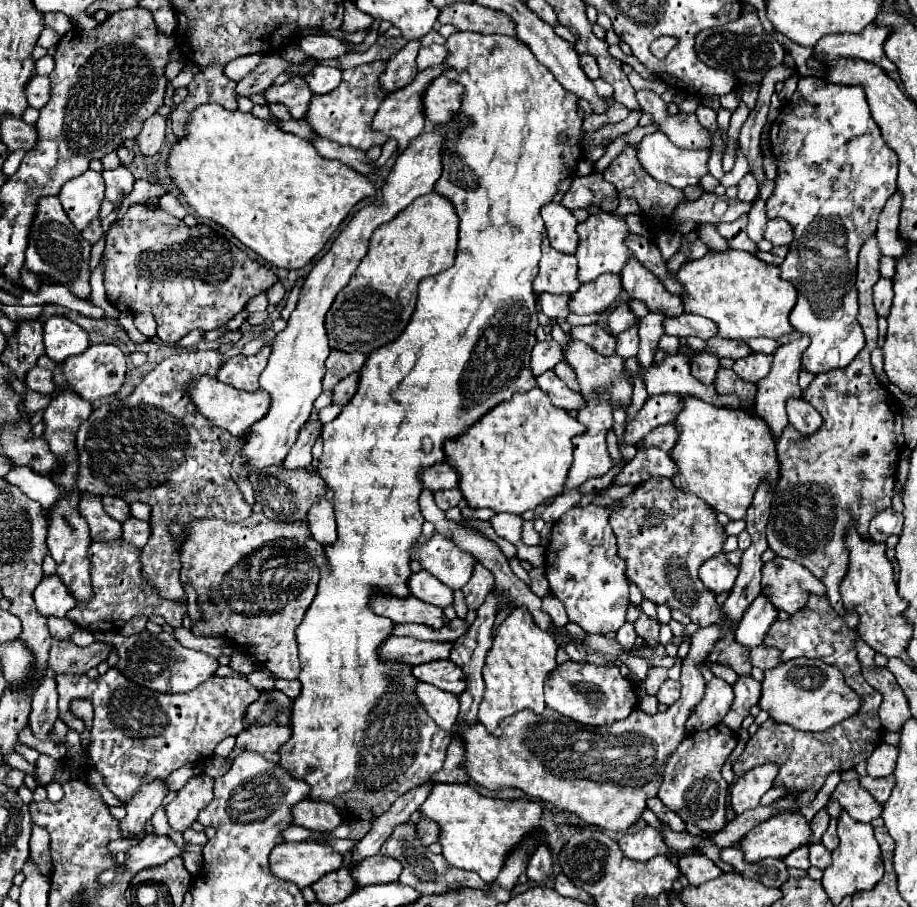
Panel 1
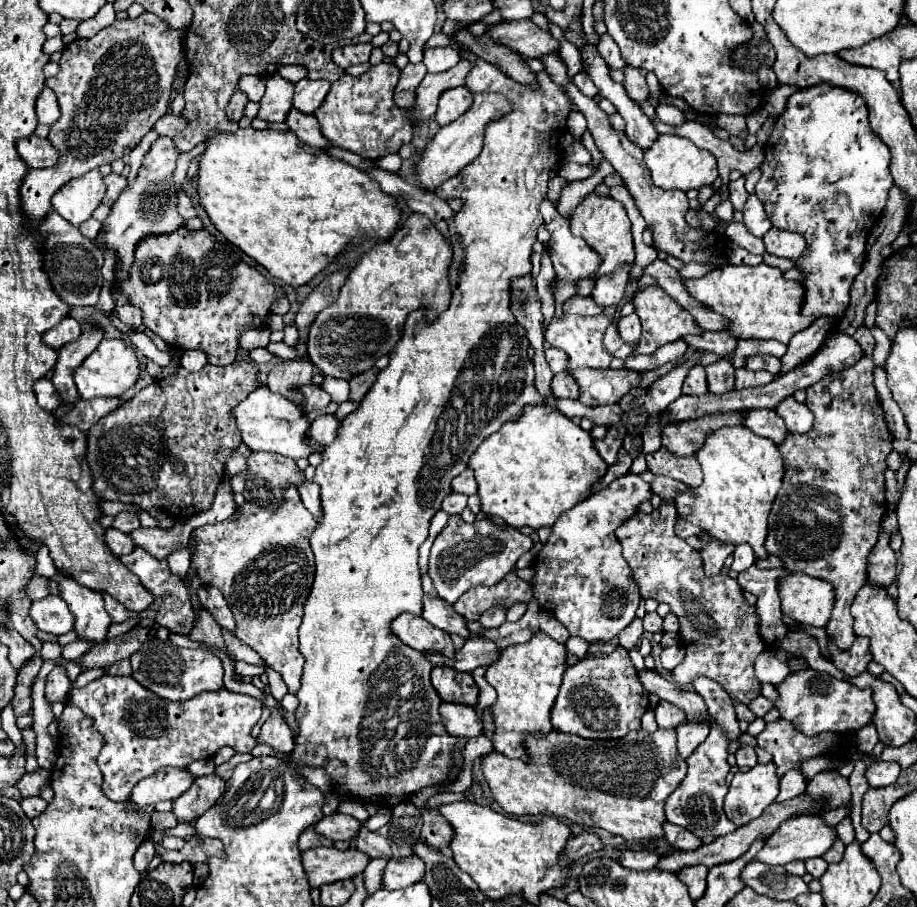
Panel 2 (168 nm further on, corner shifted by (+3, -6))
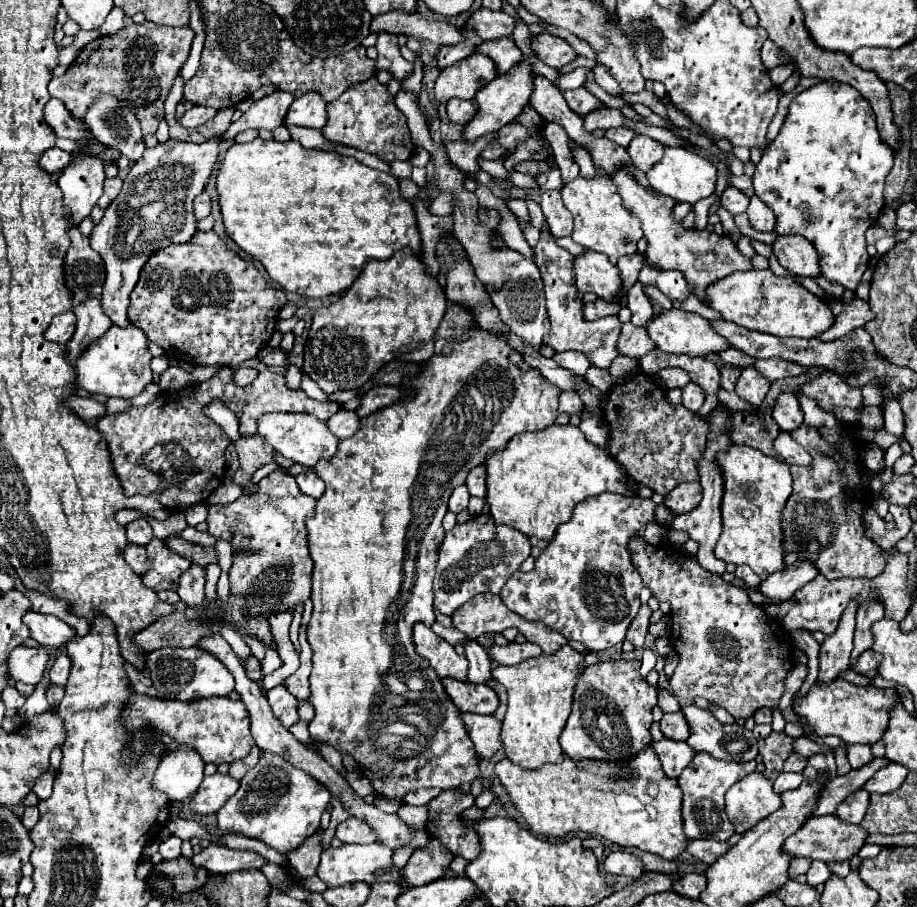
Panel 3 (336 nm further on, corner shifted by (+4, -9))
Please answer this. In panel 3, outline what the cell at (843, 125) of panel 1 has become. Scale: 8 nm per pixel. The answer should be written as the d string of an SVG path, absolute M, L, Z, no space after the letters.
M825 80L793 98L777 138L765 148L755 168L753 186L755 194L775 212L775 232L805 236L819 254L821 274L833 284L855 290L869 264L865 230L877 224L877 218L885 208L883 188L891 168L893 150L879 138L869 102L855 88Z

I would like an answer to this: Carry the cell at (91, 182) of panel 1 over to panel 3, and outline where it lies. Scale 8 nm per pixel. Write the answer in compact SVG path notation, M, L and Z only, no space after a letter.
M75 156L73 164L61 172L57 184L63 190L63 202L69 210L69 222L73 226L79 226L101 198L103 180L103 162L95 156Z

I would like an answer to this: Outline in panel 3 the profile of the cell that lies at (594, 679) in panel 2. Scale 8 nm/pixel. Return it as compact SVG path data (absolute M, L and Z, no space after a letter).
M609 660L587 666L573 692L573 710L561 732L561 748L569 758L627 760L651 742L651 708L657 704L657 688L651 688L639 672L639 660Z

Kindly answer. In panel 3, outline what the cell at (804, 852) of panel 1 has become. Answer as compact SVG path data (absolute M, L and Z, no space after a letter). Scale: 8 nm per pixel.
M793 858L791 860L791 866L789 866L789 878L797 878L801 874L805 874L811 866L811 860L809 858Z

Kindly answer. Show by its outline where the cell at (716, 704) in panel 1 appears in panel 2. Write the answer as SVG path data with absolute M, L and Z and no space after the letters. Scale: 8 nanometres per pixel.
M684 723L682 727L676 729L676 745L678 745L678 755L682 759L686 759L688 755L692 755L692 751L708 737L708 727L690 727L688 723Z

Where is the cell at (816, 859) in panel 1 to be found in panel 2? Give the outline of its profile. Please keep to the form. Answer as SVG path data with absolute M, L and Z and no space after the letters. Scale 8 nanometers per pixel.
M816 857L816 859L806 859L806 871L814 877L814 879L820 879L826 871L828 863L822 859L822 857Z

